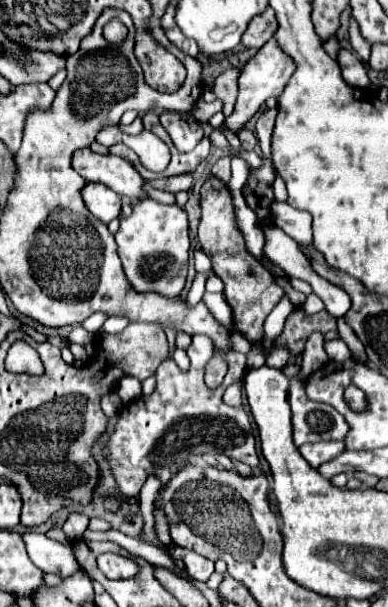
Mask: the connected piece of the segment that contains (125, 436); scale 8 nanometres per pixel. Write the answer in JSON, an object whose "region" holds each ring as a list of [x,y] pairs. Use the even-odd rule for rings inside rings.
{"region":[[[194,336],[188,356],[192,362],[188,372],[182,372],[178,366],[164,364],[158,368],[156,390],[150,396],[142,396],[130,404],[124,404],[114,432],[104,444],[104,458],[110,466],[110,472],[122,494],[130,498],[138,498],[140,488],[150,474],[156,474],[166,484],[178,472],[178,466],[186,464],[188,456],[194,454],[224,454],[248,464],[250,468],[258,468],[260,464],[248,414],[242,406],[234,408],[222,400],[224,390],[232,382],[244,378],[246,356],[236,350],[226,352],[228,372],[216,390],[210,390],[202,380],[204,366],[214,356],[214,342],[208,342],[206,336]]]}

